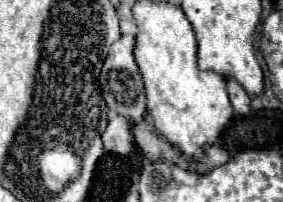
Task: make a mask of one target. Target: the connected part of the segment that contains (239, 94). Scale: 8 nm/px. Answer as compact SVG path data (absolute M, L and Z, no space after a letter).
M226 78L226 90L228 90L228 96L230 96L234 110L242 116L248 114L250 112L250 96L242 88L242 84L238 84L234 78Z

